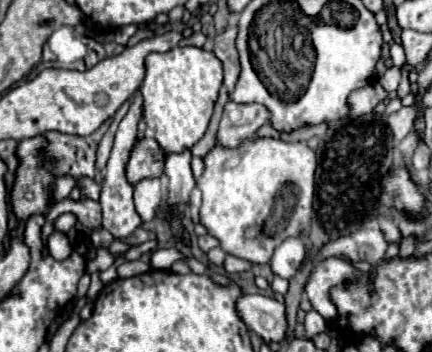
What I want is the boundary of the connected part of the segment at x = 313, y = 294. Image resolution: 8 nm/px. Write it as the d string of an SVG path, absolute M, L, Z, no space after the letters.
M328 258L314 266L314 272L304 290L314 310L326 320L330 320L338 314L336 304L330 298L330 288L338 284L358 282L360 278L362 278L362 272L354 268L350 262L344 262L340 258Z

